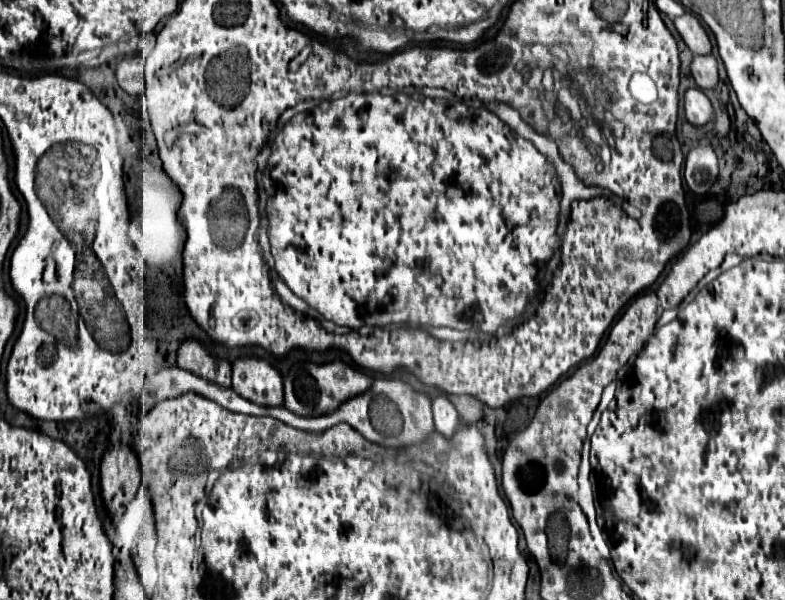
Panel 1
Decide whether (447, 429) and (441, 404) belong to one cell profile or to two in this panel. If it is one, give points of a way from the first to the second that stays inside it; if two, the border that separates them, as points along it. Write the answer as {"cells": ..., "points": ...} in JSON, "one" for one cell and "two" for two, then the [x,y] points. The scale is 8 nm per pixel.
{"cells":"one","points":[[446,422]]}

